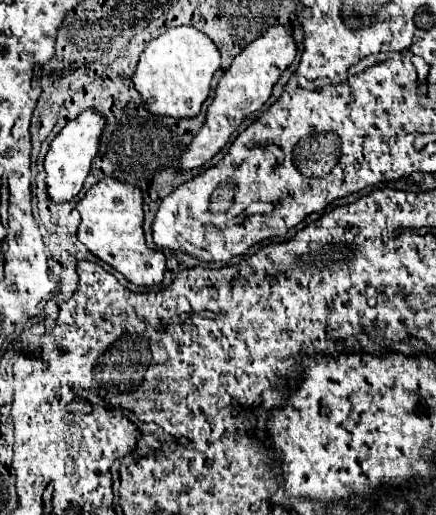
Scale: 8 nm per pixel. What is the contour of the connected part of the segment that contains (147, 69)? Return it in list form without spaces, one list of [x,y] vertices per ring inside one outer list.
[[[193,26],[169,28],[165,34],[155,38],[143,52],[131,82],[141,94],[141,104],[155,116],[171,118],[195,118],[201,104],[209,96],[211,78],[221,64],[221,54],[207,34]]]

